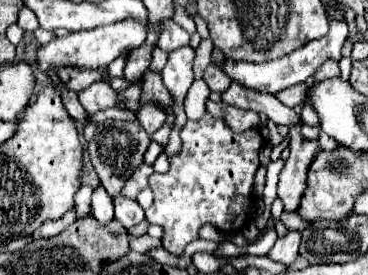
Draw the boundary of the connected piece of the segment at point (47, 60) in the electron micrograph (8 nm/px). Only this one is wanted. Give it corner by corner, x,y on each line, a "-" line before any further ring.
123,20
119,24
109,24
103,28
73,32
73,34
67,34
65,38
53,38
49,44
39,48
37,60
39,60
41,70
45,70
45,72
49,72
51,66
55,66
55,68
79,66
79,68
97,70
101,66
111,64
121,54
127,54
127,52
139,48
145,42
145,36
147,36
147,32
145,32
143,24
139,24
139,20

